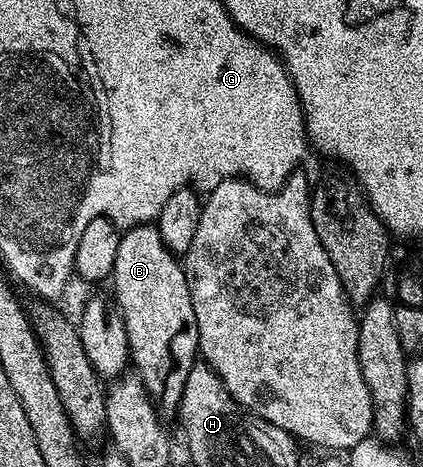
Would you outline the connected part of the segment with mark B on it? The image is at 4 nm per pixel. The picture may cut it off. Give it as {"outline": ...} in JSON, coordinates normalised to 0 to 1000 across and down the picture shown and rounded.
{"outline":[[[319,482],[293,497],[277,529],[277,563],[267,563],[267,580],[258,595],[272,608],[270,651],[296,692],[296,709],[305,726],[310,754],[307,779],[317,797],[329,801],[338,827],[357,846],[378,878],[421,878],[428,863],[428,837],[437,837],[437,812],[447,812],[447,794],[463,782],[470,752],[470,711],[466,709],[466,675],[456,675],[456,640],[442,604],[442,578],[426,552],[390,529],[374,488],[357,482]]]}

